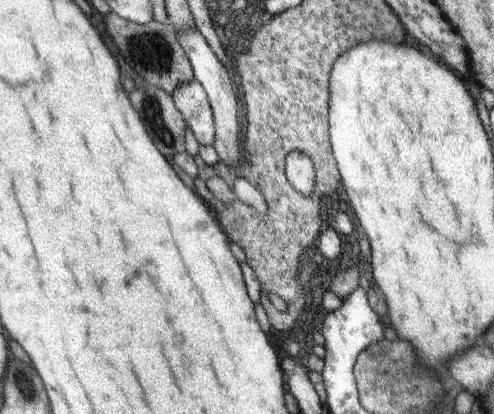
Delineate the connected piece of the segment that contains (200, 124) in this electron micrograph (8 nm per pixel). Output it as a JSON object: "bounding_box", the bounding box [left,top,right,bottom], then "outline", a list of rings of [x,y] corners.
{"bounding_box":[172,79,215,146],"outline":[[[196,79],[182,82],[172,92],[174,104],[200,146],[214,146],[215,124],[206,91]]]}

